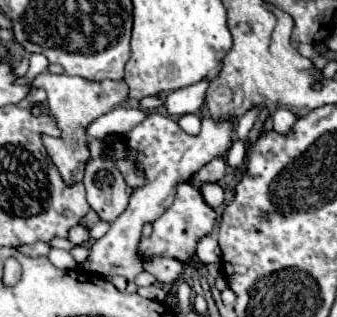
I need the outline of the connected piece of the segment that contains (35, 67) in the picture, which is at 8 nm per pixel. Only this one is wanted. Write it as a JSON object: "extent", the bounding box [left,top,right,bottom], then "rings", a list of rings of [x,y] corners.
{"extent":[29,54,49,76],"rings":[[[31,54],[29,56],[29,72],[31,76],[37,76],[41,72],[45,72],[49,66],[49,60],[43,54]]]}

